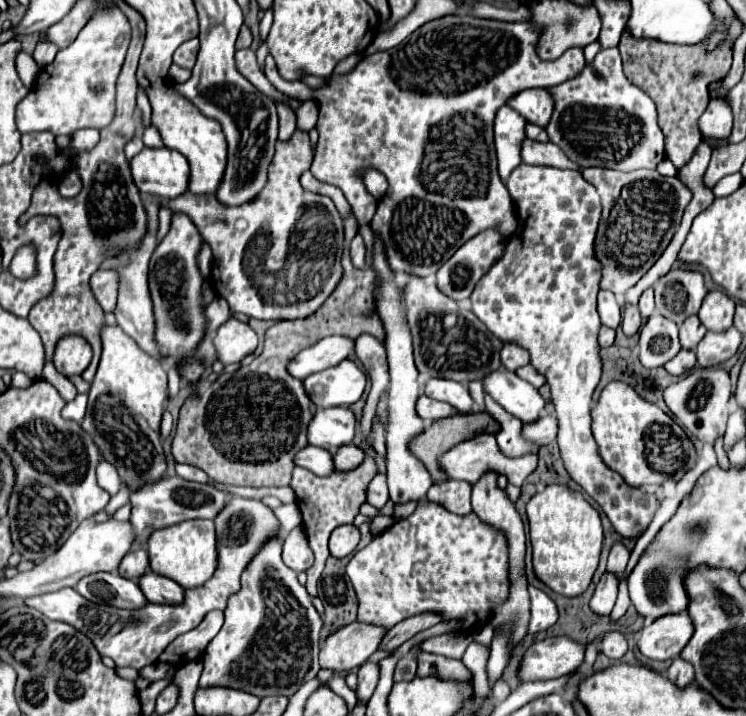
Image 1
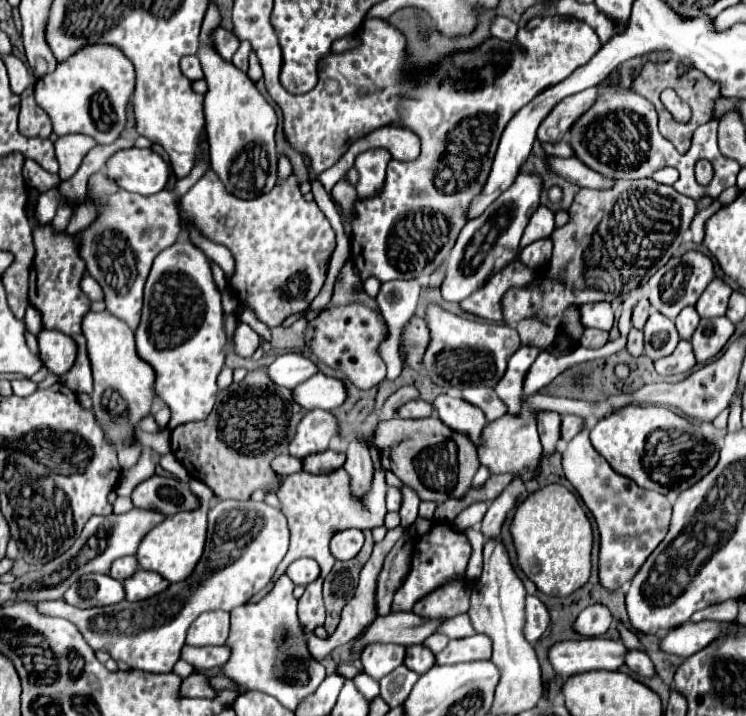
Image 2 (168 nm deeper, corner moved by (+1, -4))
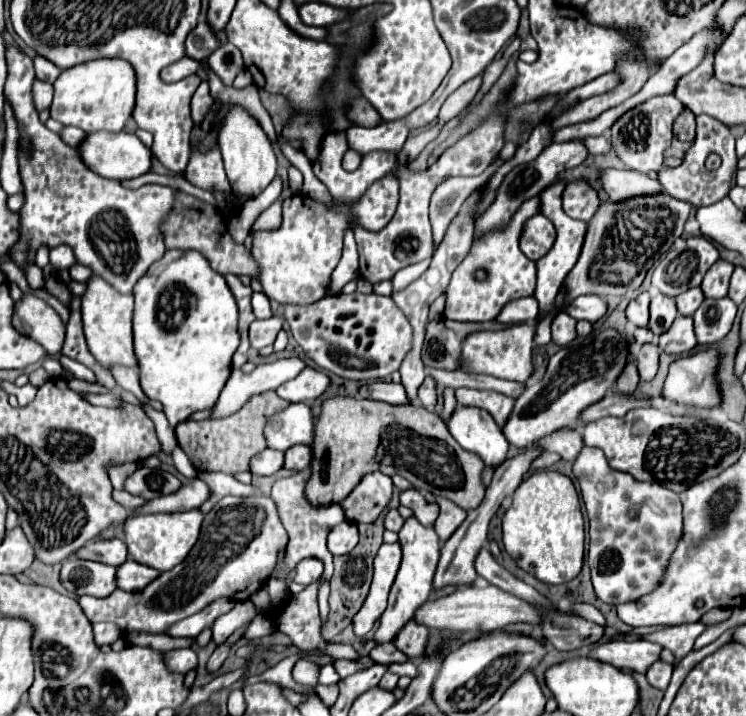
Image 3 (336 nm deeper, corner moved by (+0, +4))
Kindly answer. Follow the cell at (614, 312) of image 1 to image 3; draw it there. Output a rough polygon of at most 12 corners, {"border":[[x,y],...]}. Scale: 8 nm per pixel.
{"border":[[592,294],[578,296],[566,314],[596,322],[606,314],[606,300]]}

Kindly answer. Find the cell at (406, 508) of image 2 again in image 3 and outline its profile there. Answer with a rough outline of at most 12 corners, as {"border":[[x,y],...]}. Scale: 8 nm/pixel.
{"border":[[408,518],[374,642],[392,642],[432,594],[440,538]]}

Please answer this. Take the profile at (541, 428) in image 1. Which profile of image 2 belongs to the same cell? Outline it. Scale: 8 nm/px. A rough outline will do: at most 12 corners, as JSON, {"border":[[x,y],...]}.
{"border":[[575,414],[561,416],[561,440],[569,442],[583,426]]}

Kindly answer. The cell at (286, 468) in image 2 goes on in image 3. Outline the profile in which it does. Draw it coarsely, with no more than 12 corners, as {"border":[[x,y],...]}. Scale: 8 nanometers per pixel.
{"border":[[266,448],[250,460],[250,472],[272,476],[282,470],[284,452]]}

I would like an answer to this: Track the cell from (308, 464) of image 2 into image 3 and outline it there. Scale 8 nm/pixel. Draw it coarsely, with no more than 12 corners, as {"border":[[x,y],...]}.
{"border":[[298,444],[284,452],[284,468],[306,470],[310,446]]}

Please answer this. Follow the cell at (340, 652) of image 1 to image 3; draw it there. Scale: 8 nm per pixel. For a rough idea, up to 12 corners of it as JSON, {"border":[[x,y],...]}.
{"border":[[468,586],[416,610],[444,630],[500,630],[544,614],[496,586]]}

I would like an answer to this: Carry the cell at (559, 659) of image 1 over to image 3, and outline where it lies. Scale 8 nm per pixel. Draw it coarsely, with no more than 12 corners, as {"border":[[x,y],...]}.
{"border":[[644,640],[600,642],[594,656],[646,674],[662,646]]}

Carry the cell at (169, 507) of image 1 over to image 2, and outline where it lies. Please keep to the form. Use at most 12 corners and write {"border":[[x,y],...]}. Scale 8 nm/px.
{"border":[[147,478],[133,490],[135,508],[165,516],[199,506],[187,484]]}

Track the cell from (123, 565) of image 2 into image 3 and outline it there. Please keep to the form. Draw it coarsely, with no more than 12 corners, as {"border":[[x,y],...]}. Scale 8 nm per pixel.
{"border":[[120,538],[94,540],[76,550],[82,560],[120,566],[128,550]]}

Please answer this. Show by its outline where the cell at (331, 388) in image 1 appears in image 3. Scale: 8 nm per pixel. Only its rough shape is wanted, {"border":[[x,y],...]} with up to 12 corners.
{"border":[[314,368],[278,386],[288,402],[312,402],[330,384]]}

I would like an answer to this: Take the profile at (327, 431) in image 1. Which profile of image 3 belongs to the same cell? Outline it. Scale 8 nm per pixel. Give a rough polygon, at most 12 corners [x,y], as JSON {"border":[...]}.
{"border":[[288,404],[266,422],[266,446],[310,444],[314,414]]}

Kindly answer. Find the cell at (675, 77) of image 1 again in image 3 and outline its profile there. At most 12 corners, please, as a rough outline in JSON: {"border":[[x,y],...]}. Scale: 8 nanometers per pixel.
{"border":[[684,114],[674,122],[674,136],[682,142],[694,140],[694,114]]}

